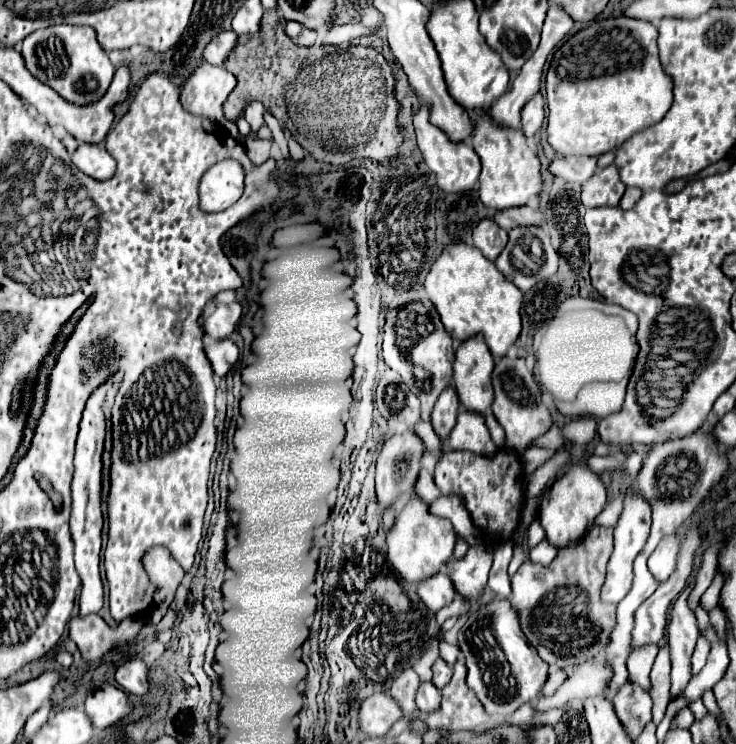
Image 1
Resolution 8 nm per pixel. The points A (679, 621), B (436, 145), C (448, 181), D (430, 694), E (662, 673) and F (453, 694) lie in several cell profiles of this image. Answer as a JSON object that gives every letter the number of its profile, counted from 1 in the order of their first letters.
{"A":1,"B":2,"C":2,"D":3,"E":4,"F":5}

